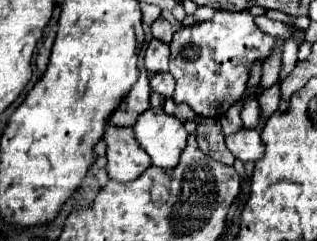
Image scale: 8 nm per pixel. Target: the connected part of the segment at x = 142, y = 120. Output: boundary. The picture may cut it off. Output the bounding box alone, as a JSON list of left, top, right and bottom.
[133,107,189,169]

